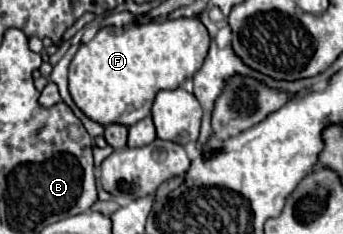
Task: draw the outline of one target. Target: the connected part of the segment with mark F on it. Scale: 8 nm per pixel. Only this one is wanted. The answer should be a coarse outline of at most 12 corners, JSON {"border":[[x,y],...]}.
{"border":[[199,18],[101,28],[69,66],[101,126],[151,114],[201,68]]}

